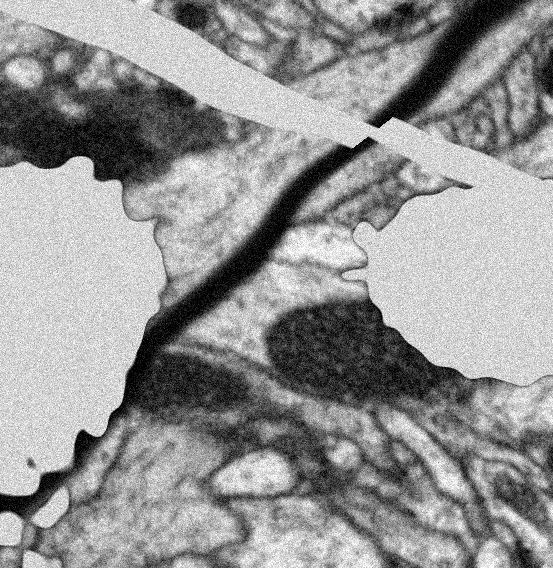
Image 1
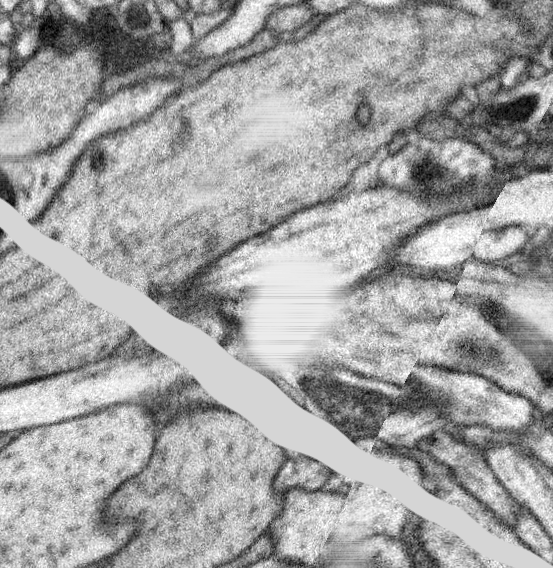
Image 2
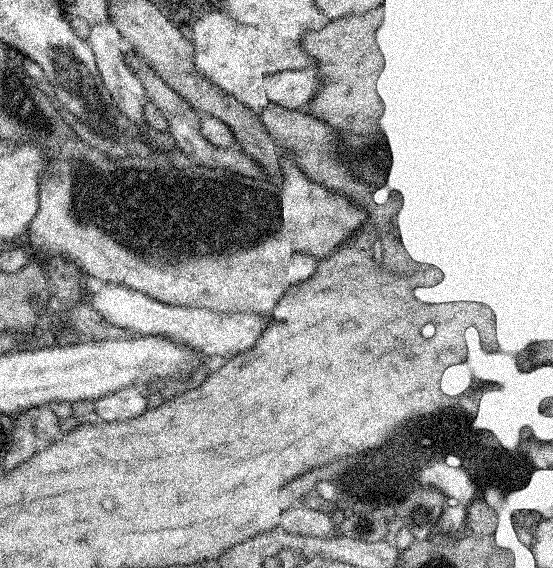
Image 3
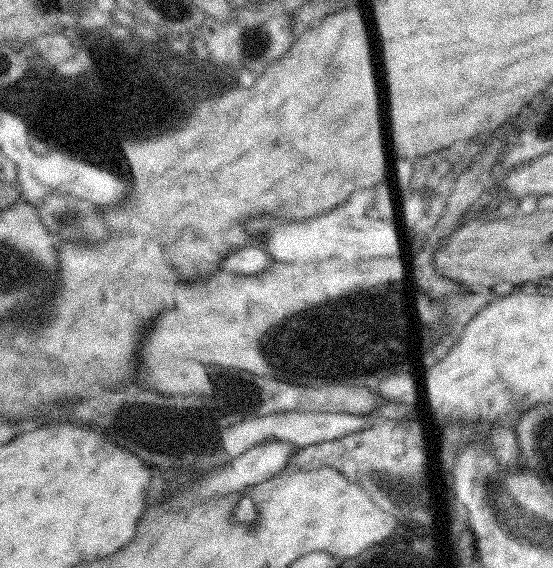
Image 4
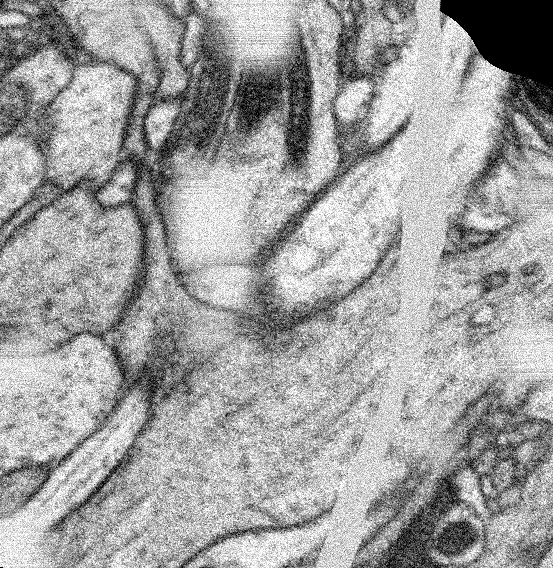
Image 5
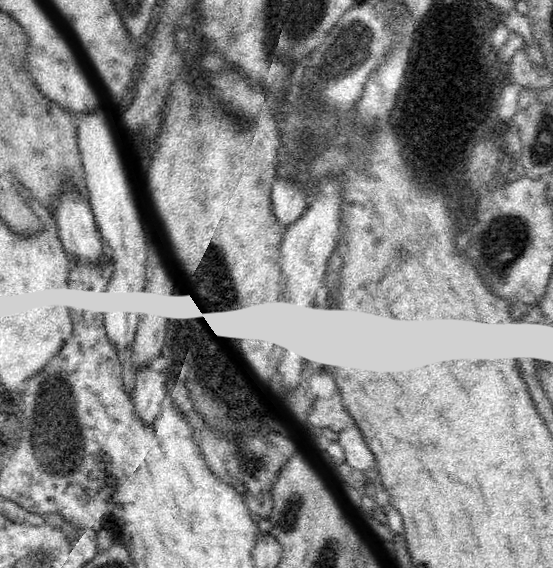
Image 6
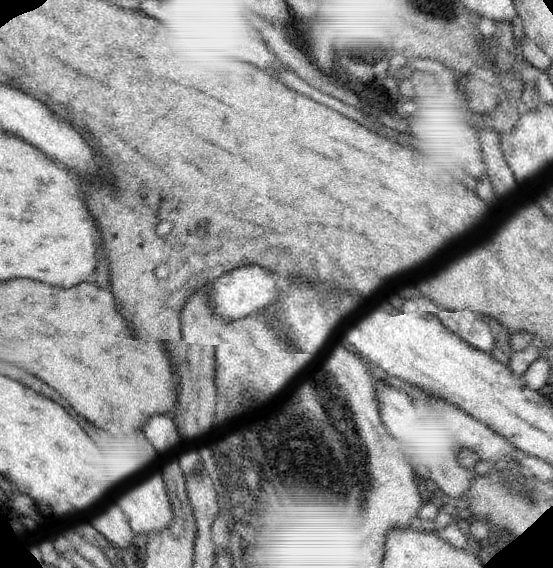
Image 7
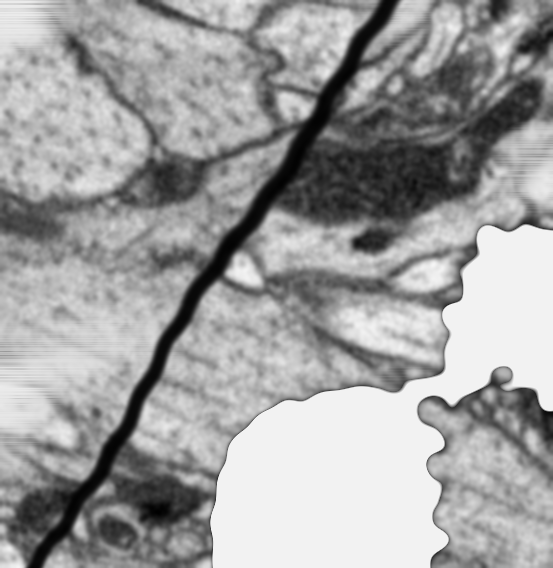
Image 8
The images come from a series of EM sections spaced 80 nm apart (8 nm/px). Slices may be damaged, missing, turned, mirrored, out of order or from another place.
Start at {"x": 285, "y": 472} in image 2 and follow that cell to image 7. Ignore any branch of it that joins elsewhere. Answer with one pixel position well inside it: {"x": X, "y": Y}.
{"x": 164, "y": 436}

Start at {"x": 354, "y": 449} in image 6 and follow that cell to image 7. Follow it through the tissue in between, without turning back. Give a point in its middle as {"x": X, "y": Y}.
{"x": 471, "y": 328}

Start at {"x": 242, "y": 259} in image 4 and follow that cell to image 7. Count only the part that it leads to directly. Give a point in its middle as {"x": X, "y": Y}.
{"x": 236, "y": 294}

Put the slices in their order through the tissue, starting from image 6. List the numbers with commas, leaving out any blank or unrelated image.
6, 4, 1, 3, 8, 7, 5, 2

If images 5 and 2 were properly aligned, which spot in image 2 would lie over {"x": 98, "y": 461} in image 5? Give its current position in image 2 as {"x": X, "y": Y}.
{"x": 36, "y": 400}

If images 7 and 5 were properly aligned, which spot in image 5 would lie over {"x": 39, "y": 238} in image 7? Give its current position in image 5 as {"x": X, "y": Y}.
{"x": 55, "y": 386}

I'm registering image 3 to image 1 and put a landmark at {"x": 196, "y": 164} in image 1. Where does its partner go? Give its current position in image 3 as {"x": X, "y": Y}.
{"x": 347, "y": 437}

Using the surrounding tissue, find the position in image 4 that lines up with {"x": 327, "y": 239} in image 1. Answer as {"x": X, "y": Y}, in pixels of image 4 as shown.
{"x": 350, "y": 230}

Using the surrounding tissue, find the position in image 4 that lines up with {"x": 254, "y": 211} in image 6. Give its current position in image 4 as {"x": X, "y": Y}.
{"x": 238, "y": 287}

